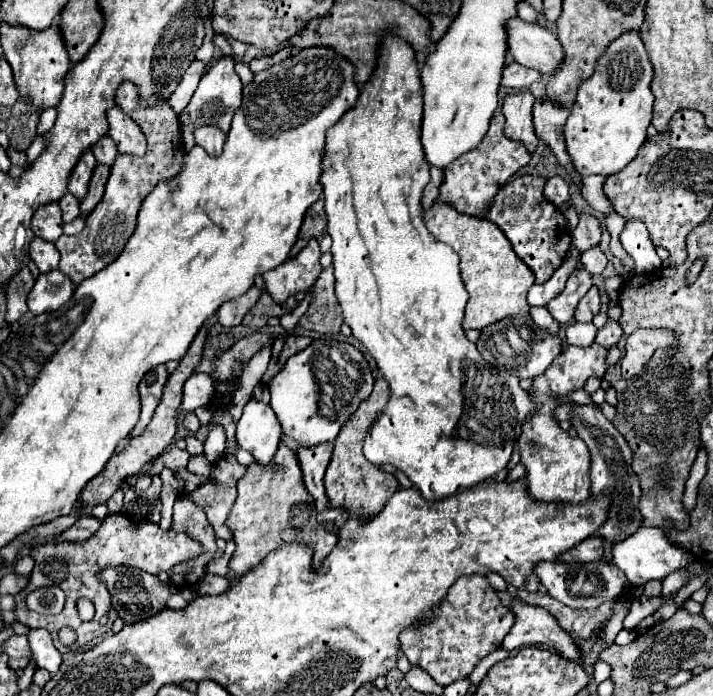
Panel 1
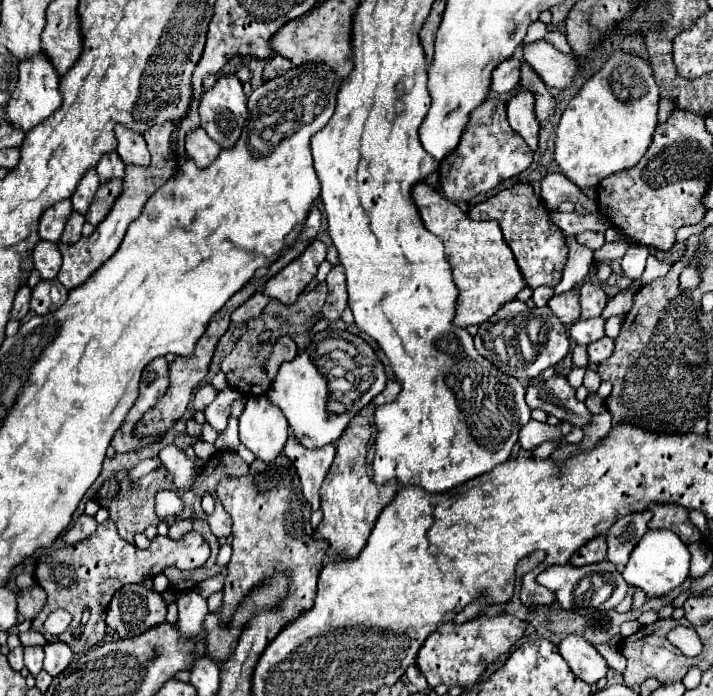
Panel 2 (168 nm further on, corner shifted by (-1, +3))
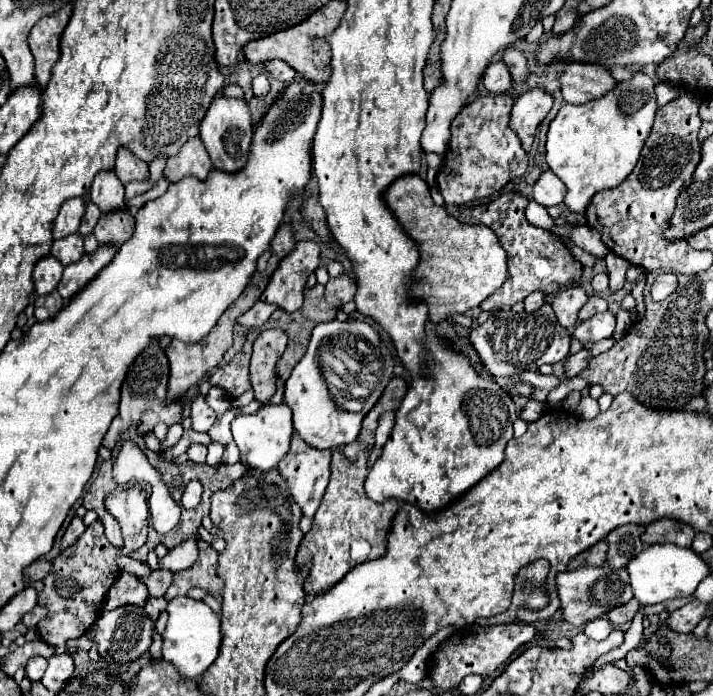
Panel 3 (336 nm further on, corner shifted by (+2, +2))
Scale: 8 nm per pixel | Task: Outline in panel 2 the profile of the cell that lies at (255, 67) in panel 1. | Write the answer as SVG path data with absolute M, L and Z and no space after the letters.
M274 54L274 56L268 60L266 68L264 68L264 78L266 78L266 80L276 78L276 76L280 76L280 74L288 72L290 68L292 68L292 62L290 62L290 60L284 60L282 56Z

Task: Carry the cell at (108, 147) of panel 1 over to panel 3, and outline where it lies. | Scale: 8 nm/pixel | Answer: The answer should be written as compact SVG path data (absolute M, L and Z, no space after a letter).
M113 169L97 173L89 195L91 195L93 203L97 203L97 207L103 213L107 213L111 209L123 209L125 207L123 185L121 185L121 181L117 181L117 175L113 173Z

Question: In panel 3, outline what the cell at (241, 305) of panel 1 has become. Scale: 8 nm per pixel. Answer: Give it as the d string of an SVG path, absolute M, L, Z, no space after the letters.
M257 301L247 313L243 313L237 323L251 329L251 327L263 327L265 321L271 317L271 313L277 309L277 305L271 305L271 303L265 303L265 301Z

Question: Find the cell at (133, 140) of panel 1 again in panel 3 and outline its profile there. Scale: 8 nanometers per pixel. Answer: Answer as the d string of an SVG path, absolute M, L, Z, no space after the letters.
M121 149L117 151L117 163L115 163L115 173L121 179L121 183L129 183L129 181L143 181L149 177L149 169L147 163L133 157L129 153L129 149Z

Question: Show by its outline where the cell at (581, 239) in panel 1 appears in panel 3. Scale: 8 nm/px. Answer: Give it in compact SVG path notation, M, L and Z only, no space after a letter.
M581 225L581 227L575 227L575 229L567 229L557 226L553 232L561 238L563 238L563 235L569 235L571 241L573 241L573 245L581 247L583 251L587 251L587 253L591 253L595 257L601 257L603 259L609 253L609 249L605 247L605 243L601 241L601 235L593 227Z

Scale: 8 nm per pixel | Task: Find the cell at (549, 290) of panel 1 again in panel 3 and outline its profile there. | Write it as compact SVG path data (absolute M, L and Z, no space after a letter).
M535 291L525 297L525 311L537 311L545 301L545 295L541 291Z

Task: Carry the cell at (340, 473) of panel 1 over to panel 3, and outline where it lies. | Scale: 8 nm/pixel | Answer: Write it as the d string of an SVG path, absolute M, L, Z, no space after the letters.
M393 377L381 395L381 401L365 415L361 433L357 441L349 445L341 445L341 449L333 449L331 461L331 481L325 491L325 497L313 517L313 529L303 537L299 551L297 551L297 565L303 567L311 563L311 571L305 579L307 595L317 595L337 581L341 581L355 565L377 559L385 553L385 535L391 527L391 519L399 509L397 499L389 499L377 503L369 499L363 491L363 481L367 477L367 457L375 443L375 429L377 421L387 411L397 411L401 399L405 397L407 383L401 377Z

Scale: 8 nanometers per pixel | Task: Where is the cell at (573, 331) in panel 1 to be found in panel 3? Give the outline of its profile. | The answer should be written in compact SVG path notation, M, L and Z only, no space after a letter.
M605 311L605 313L593 315L587 321L581 321L575 327L573 339L581 341L583 345L585 343L597 343L597 341L603 341L603 339L611 337L613 329L615 329L615 315L611 311Z

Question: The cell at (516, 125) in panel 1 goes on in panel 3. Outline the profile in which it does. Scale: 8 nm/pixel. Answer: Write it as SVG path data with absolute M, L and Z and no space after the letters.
M537 87L529 89L527 93L523 93L515 99L513 109L511 109L509 127L517 133L525 151L531 149L535 129L545 119L551 105L553 105L551 95L543 89L537 89Z

